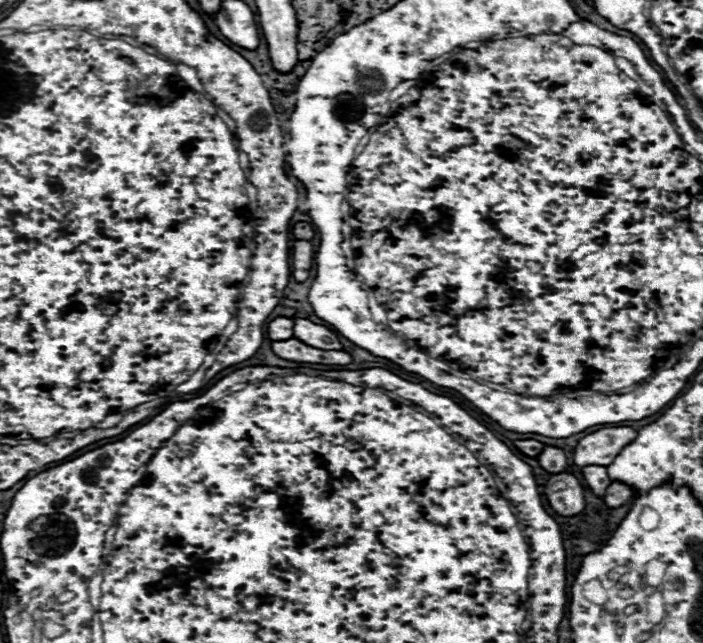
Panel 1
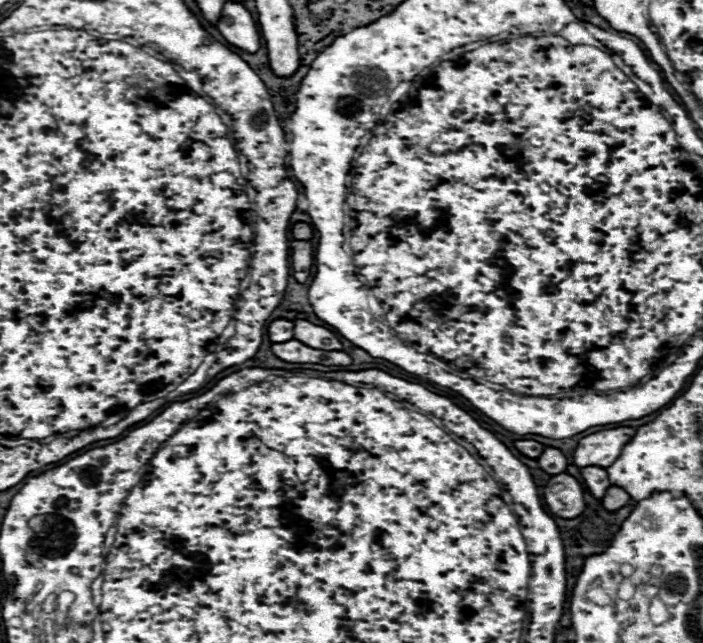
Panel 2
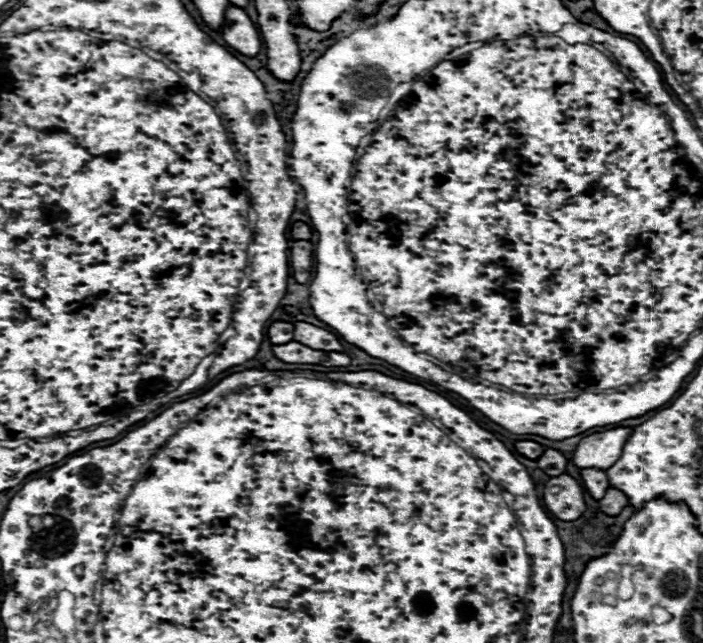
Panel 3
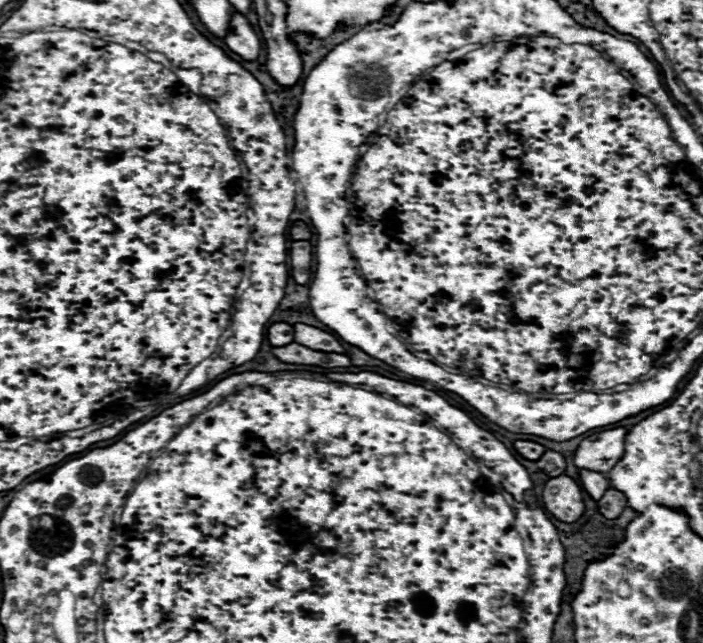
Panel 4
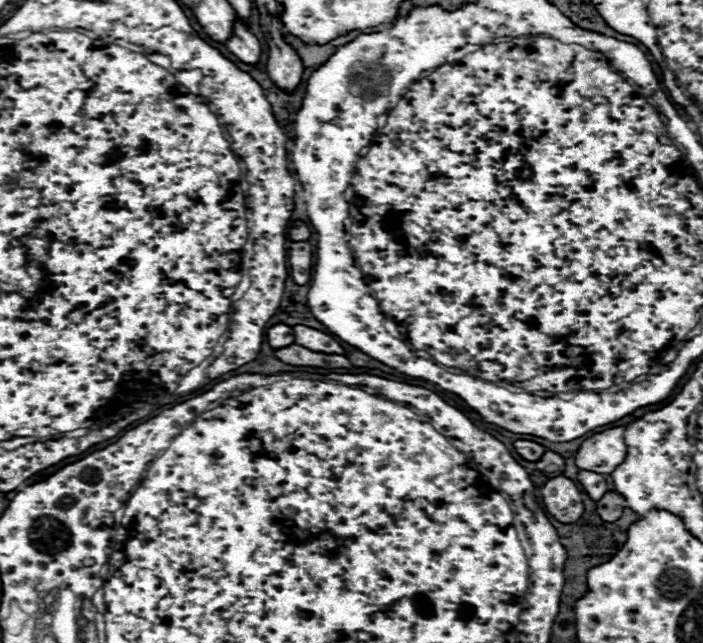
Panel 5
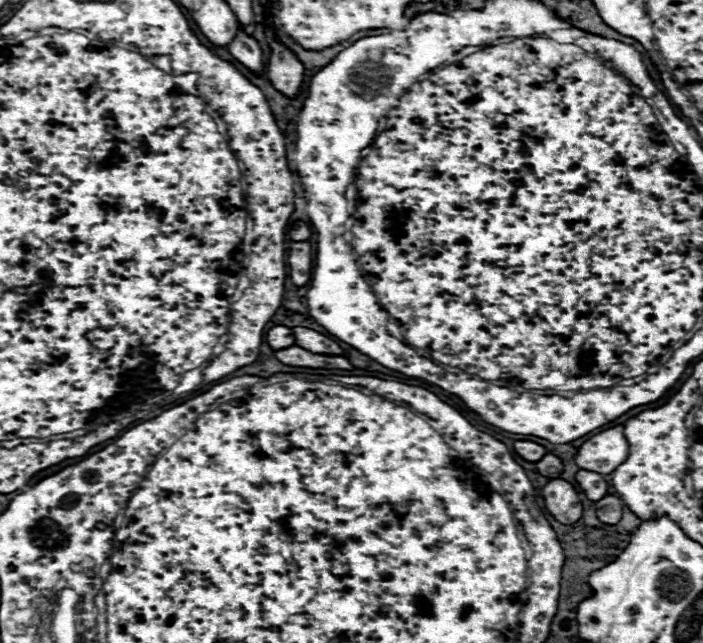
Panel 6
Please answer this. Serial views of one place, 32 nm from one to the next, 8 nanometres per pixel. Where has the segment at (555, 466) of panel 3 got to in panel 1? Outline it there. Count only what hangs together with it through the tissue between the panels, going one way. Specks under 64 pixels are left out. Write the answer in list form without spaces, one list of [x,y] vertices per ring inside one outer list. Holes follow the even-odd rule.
[[[546,446],[542,450],[542,454],[538,456],[538,462],[540,462],[540,466],[546,472],[552,472],[552,474],[564,472],[566,466],[568,466],[568,460],[566,460],[564,450],[562,448],[556,448],[556,446]]]

